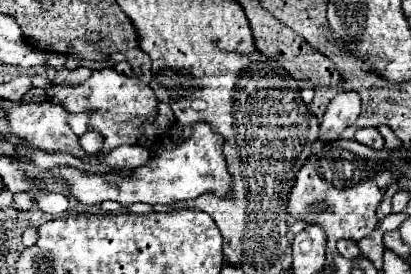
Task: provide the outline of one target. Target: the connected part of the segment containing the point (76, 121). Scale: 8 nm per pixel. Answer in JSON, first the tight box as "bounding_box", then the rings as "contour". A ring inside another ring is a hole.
{"bounding_box":[70,112,90,136],"contour":[[[80,112],[70,116],[70,124],[78,136],[82,136],[88,130],[88,120],[90,120],[90,112]]]}

